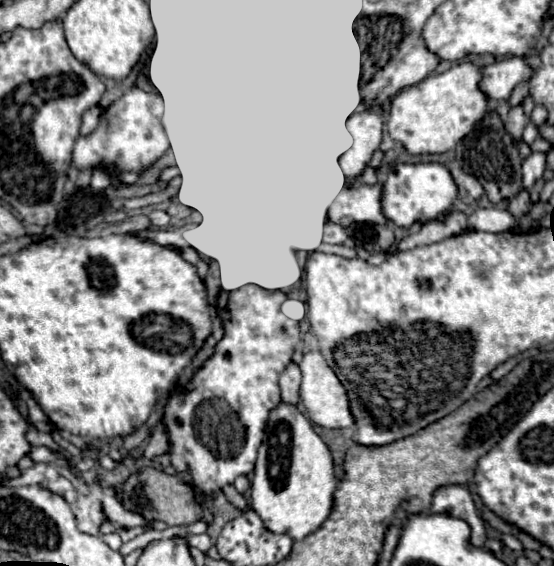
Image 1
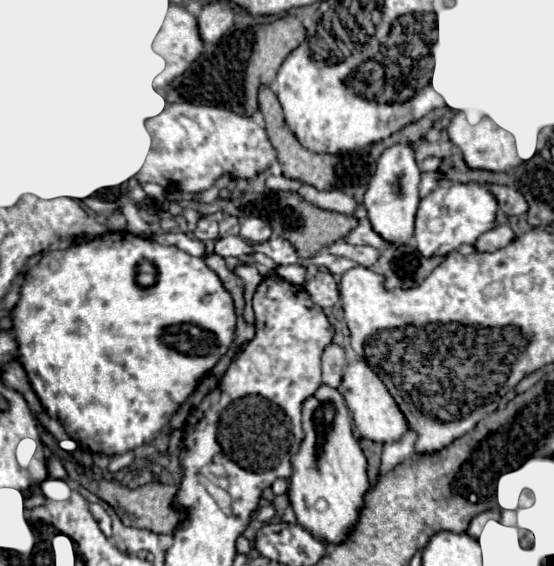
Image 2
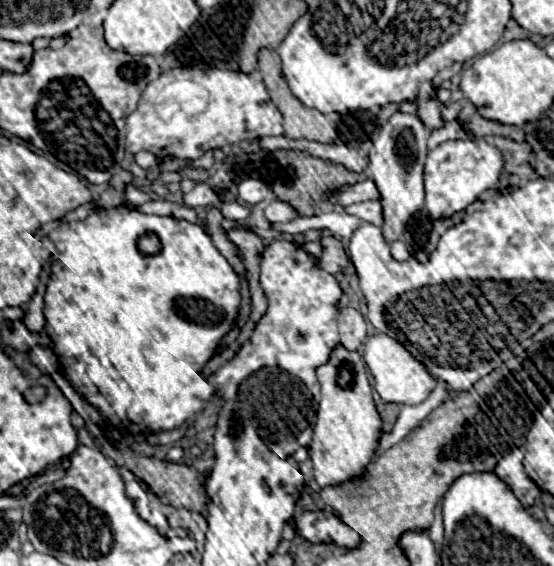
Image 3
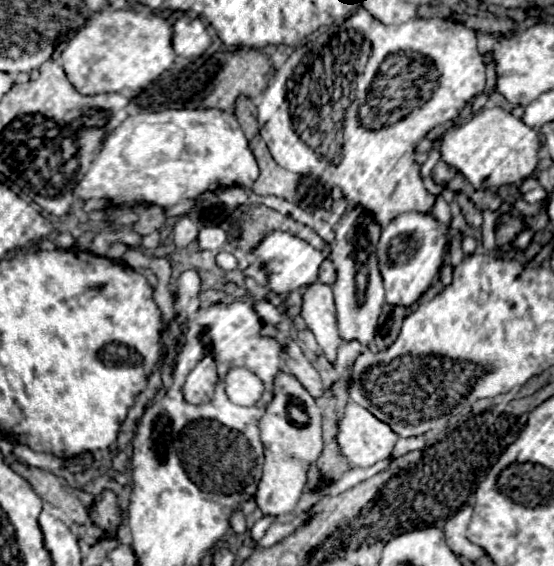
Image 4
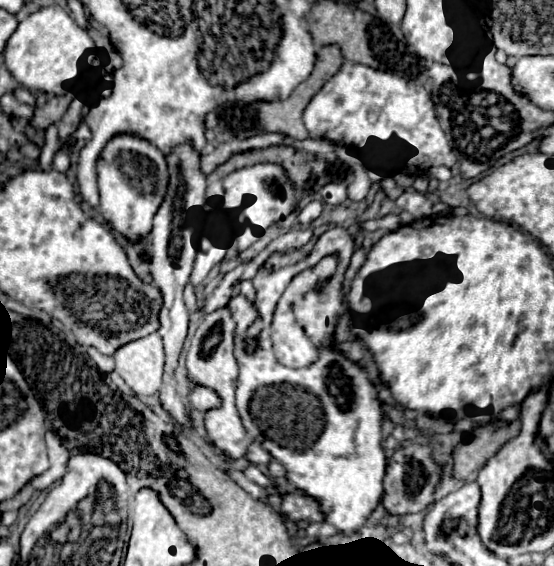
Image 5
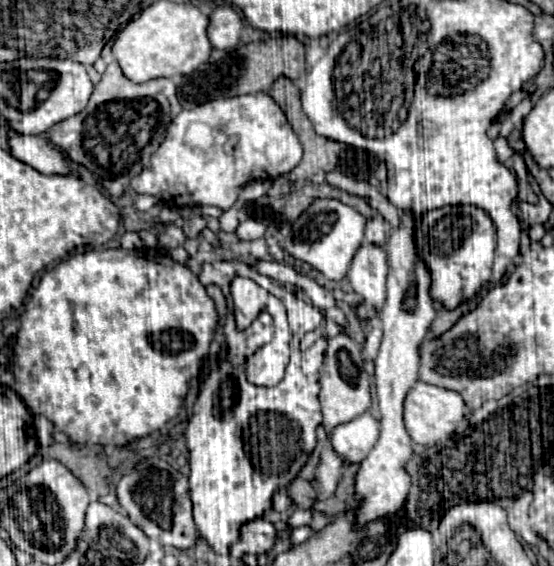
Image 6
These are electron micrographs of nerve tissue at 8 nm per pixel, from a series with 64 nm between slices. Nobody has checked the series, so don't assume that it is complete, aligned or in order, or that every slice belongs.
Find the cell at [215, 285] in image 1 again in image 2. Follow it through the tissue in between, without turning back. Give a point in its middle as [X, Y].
[252, 279]

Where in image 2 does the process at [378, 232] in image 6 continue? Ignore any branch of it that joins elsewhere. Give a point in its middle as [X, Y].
[365, 256]

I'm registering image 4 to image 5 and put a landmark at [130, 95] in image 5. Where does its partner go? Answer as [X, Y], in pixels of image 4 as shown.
[410, 185]

